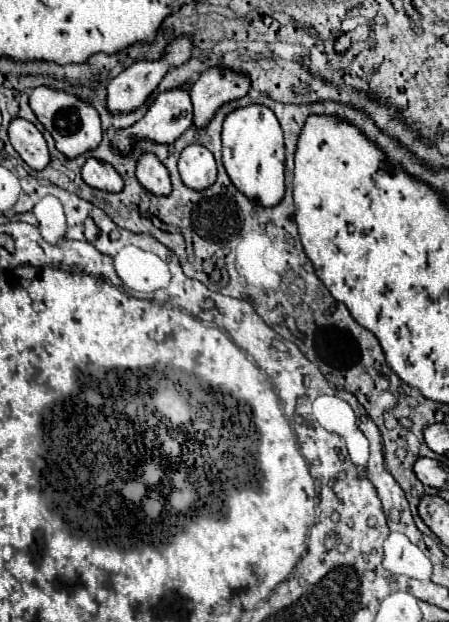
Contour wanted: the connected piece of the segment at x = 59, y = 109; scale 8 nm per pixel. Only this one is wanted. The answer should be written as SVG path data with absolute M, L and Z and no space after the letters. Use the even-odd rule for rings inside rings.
M37 87L31 91L29 95L29 103L31 109L35 111L37 119L45 125L47 131L51 131L57 149L67 155L67 157L77 157L85 151L95 149L101 143L103 131L101 131L101 119L99 113L95 111L95 107L89 101L83 101L71 93L59 91L59 89L51 89L51 87Z

